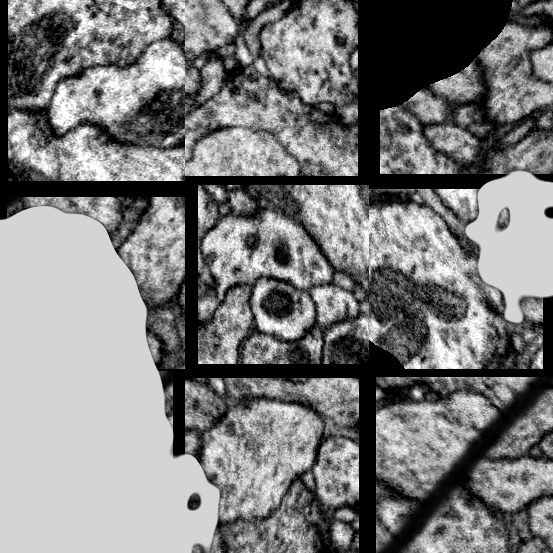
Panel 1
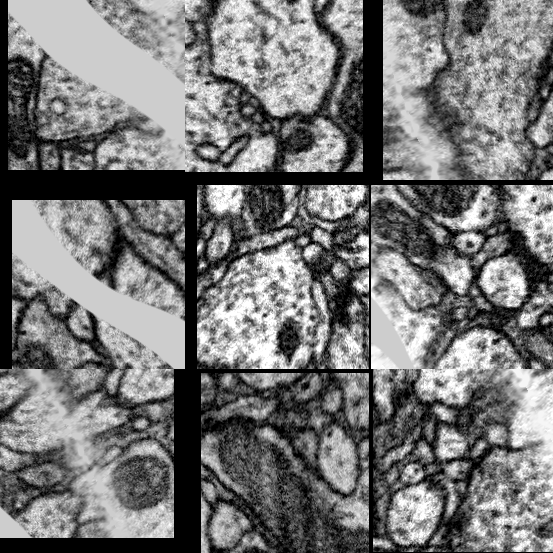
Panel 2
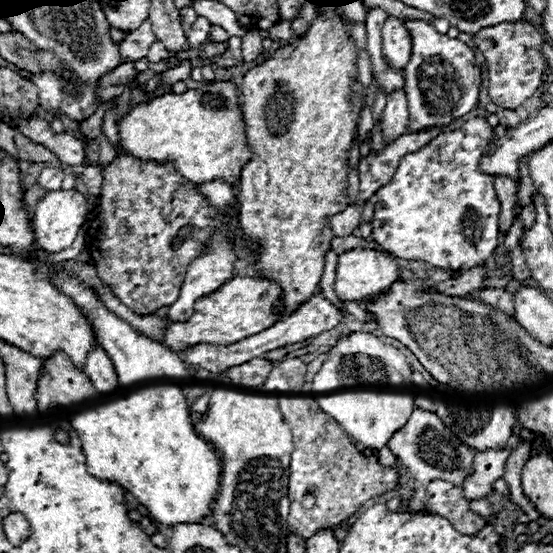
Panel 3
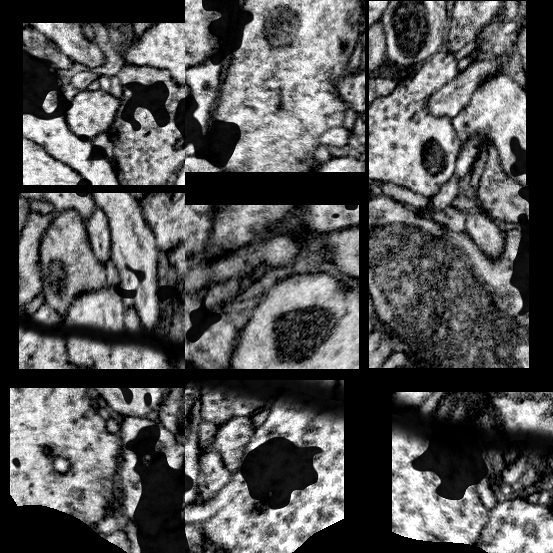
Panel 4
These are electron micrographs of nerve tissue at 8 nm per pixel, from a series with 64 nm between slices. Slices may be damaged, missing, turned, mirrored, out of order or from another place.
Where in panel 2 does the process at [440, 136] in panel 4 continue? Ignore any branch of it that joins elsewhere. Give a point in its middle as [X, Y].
[262, 312]

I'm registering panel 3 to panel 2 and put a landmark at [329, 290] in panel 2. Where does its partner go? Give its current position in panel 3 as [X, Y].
[512, 181]

